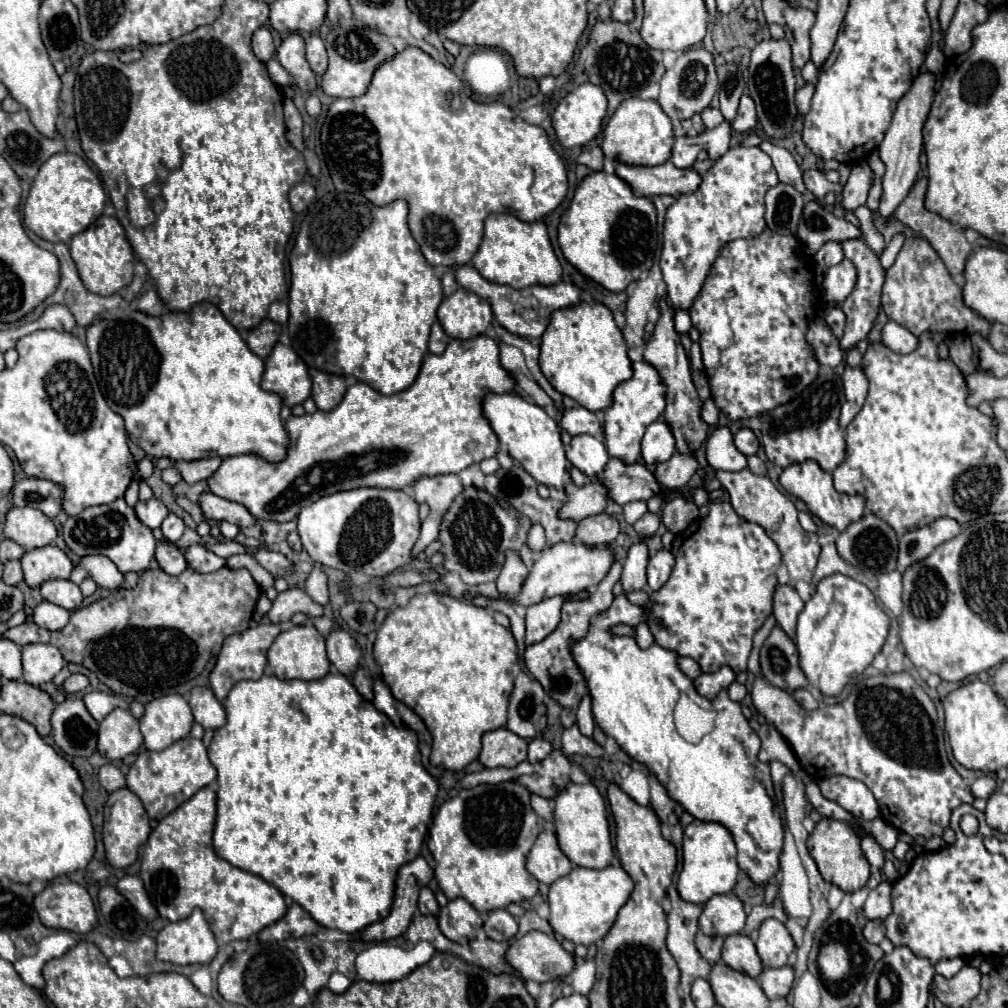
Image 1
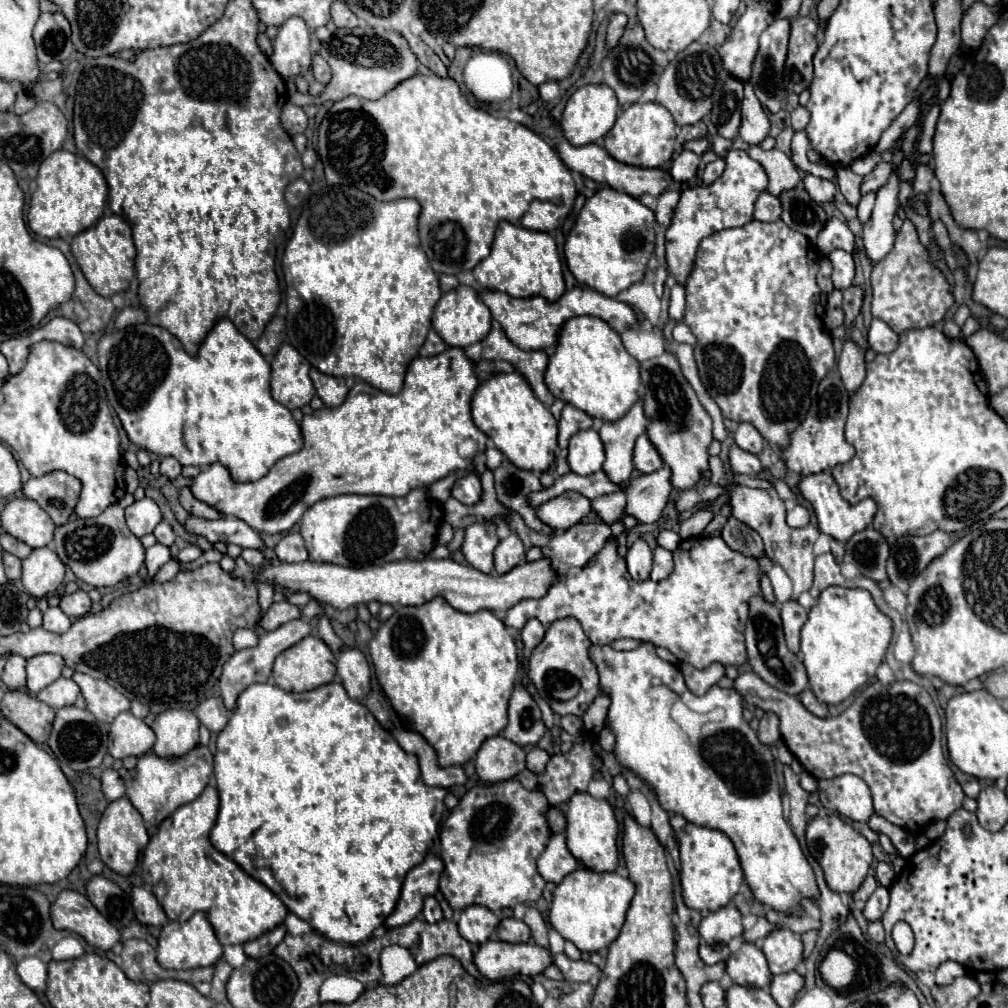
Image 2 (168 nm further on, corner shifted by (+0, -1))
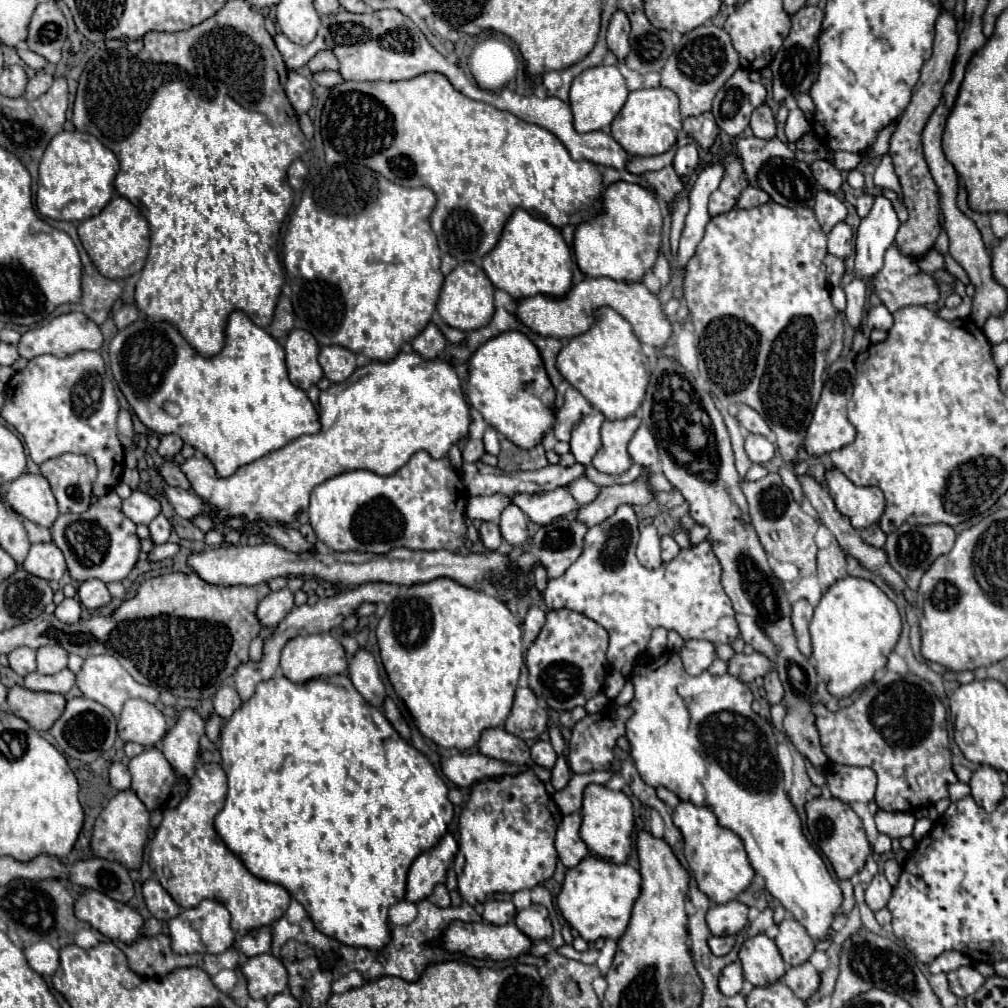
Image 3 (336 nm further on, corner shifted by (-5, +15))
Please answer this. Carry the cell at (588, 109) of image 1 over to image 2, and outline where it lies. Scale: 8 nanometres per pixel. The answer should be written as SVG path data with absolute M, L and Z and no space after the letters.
M586 84L578 88L566 102L560 126L562 126L564 138L572 146L584 146L584 144L592 144L600 140L614 126L616 114L618 114L618 100L612 88L608 88L606 84Z

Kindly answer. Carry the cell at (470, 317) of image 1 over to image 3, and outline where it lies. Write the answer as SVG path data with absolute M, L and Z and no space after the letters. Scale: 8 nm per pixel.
M471 262L459 264L451 274L445 276L445 284L441 288L441 296L437 302L437 312L439 312L441 320L445 324L449 324L451 328L465 330L465 332L483 328L493 318L493 310L495 310L493 308L493 290L495 288L493 288L491 280L485 276L483 268L479 268Z

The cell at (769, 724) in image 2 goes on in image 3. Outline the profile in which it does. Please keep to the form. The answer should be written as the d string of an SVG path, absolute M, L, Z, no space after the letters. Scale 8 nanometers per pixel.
M771 670L765 676L765 692L767 692L769 704L781 704L783 702L783 688L781 688L781 682L779 682L779 676L775 670Z

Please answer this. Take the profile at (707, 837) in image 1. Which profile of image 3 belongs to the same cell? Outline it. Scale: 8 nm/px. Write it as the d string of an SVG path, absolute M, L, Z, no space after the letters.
M681 802L673 810L673 822L683 834L683 840L685 840L683 852L689 868L693 870L699 890L707 894L709 900L715 904L725 904L737 898L737 894L741 894L755 876L747 860L747 852L743 848L741 838L733 830L723 828L717 822L717 816L709 808L699 808L691 802Z

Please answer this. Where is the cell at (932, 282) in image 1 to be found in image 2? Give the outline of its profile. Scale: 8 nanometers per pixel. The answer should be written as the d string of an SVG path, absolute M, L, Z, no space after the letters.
M906 218L896 232L892 252L872 270L872 316L886 322L896 334L912 328L926 328L940 322L954 304L950 286L940 270L928 260L928 250L920 244L914 224Z

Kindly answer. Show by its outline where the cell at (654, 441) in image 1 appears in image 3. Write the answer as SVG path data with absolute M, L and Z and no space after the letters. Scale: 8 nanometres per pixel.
M645 424L639 426L635 436L629 442L629 456L635 464L641 464L645 468L653 468L659 462L659 450L653 440L653 434Z

